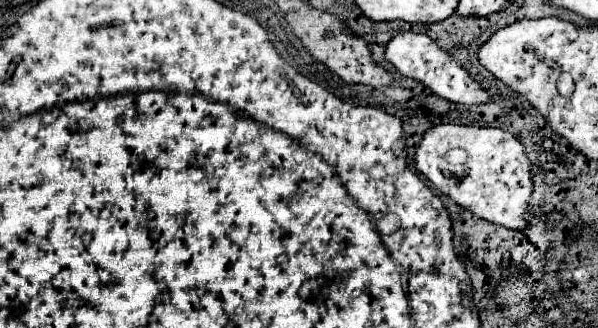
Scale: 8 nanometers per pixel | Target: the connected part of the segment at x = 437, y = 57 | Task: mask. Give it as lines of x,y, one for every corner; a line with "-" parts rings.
397,33
385,49
387,61
405,77
417,79
425,83
435,95
453,101
453,103
463,103
463,105
473,105
473,103
487,103
491,101
491,95
469,75
469,71
459,65
459,61
453,59
449,51
439,47
431,37
425,33

